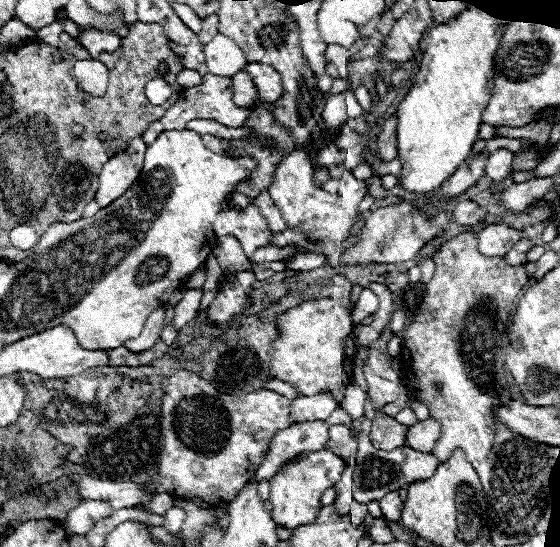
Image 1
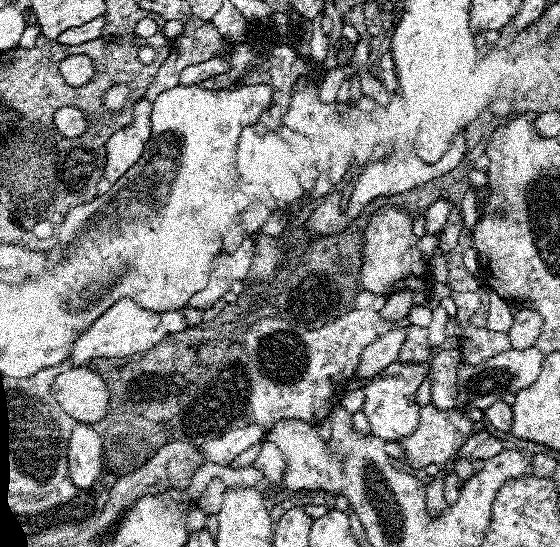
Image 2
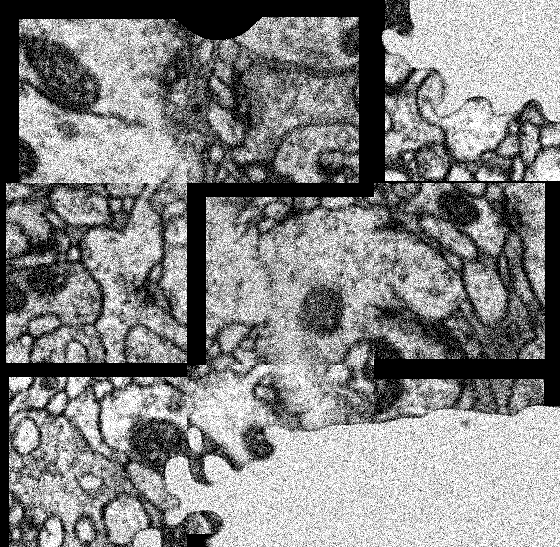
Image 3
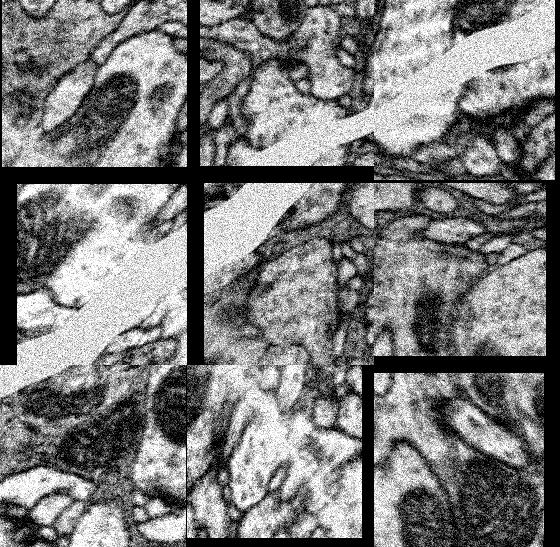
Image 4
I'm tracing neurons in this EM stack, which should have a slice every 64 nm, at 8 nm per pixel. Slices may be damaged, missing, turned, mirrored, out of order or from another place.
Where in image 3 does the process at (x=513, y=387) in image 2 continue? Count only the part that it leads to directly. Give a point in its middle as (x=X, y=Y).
(x=437, y=197)

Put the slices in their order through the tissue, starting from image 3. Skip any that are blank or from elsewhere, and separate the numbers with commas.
3, 4, 1, 2

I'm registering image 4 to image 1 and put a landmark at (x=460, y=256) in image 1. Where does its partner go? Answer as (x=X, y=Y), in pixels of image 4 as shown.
(x=417, y=231)

